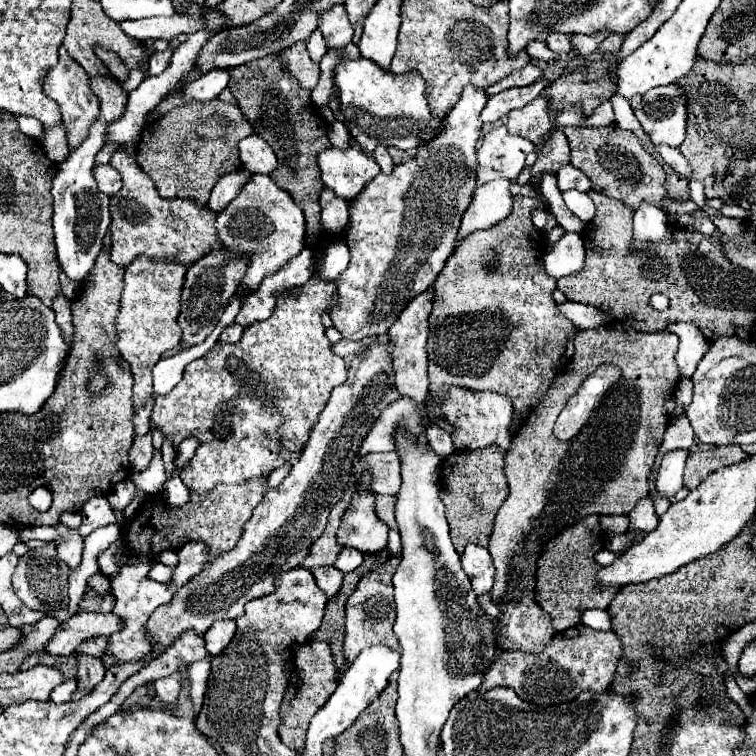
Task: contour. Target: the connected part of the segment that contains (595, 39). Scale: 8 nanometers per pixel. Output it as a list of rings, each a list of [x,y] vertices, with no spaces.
[[[595,32],[595,36],[571,36],[573,46],[579,50],[581,56],[589,56],[593,52],[597,52],[597,48],[601,46],[601,42],[609,36],[611,32]]]

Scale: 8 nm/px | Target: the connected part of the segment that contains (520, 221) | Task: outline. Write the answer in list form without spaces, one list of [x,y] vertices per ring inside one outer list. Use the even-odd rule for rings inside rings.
[[[515,196],[515,208],[511,212],[511,216],[507,216],[507,220],[501,220],[499,224],[495,224],[495,228],[491,230],[479,230],[479,232],[473,232],[471,236],[467,236],[463,240],[463,244],[459,244],[453,252],[453,256],[447,260],[445,268],[441,270],[441,274],[437,276],[435,280],[435,288],[439,288],[439,300],[435,300],[433,304],[433,312],[429,316],[429,340],[427,340],[427,354],[429,354],[429,398],[427,400],[433,400],[435,406],[427,406],[427,414],[429,414],[429,422],[427,424],[435,424],[437,420],[439,422],[445,422],[445,416],[443,412],[439,410],[439,404],[447,398],[447,390],[451,386],[457,386],[457,388],[467,388],[467,390],[473,390],[473,392],[497,392],[497,394],[503,394],[507,398],[511,398],[513,402],[513,414],[515,416],[521,416],[521,418],[527,418],[535,406],[539,404],[539,400],[543,398],[543,394],[549,390],[553,378],[557,376],[557,360],[563,356],[565,352],[565,344],[569,338],[575,336],[575,326],[571,324],[571,320],[567,320],[565,316],[559,316],[555,312],[555,300],[553,300],[553,290],[555,290],[555,280],[551,280],[551,276],[547,276],[547,272],[543,272],[543,252],[545,252],[545,246],[547,246],[547,236],[543,232],[539,232],[533,224],[531,224],[531,208],[535,208],[535,204],[539,204],[539,208],[545,208],[545,204],[537,198],[521,198],[521,196]]]

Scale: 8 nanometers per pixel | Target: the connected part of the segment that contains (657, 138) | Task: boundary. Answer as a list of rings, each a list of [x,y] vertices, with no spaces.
[[[679,84],[651,88],[635,116],[655,144],[679,146],[687,132],[687,96]]]

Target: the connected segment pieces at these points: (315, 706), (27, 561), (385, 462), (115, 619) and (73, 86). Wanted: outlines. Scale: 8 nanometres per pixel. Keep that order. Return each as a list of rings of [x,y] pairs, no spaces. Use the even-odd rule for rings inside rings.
[[[313,638],[307,644],[301,644],[301,648],[297,648],[297,652],[295,652],[293,670],[289,676],[289,686],[287,686],[283,704],[281,704],[283,724],[279,726],[279,736],[281,736],[283,744],[287,744],[289,748],[295,748],[295,750],[305,748],[305,734],[309,728],[309,720],[329,700],[329,696],[335,692],[337,684],[339,684],[337,682],[337,668],[333,664],[329,642]]]
[[[53,546],[37,548],[19,560],[19,566],[13,576],[15,594],[27,608],[55,616],[61,608],[67,608],[69,604],[69,598],[67,598],[69,572],[71,572],[69,566],[57,558],[57,550]]]
[[[397,452],[387,454],[367,454],[353,460],[351,476],[359,478],[361,472],[369,470],[373,474],[371,490],[377,494],[397,494],[401,486],[401,460]]]
[[[79,612],[63,622],[63,628],[55,632],[51,646],[45,646],[47,654],[65,656],[75,654],[81,642],[97,636],[113,636],[123,630],[123,620],[115,612]]]
[[[59,46],[59,62],[57,62],[57,66],[53,66],[53,68],[49,68],[45,72],[43,92],[45,92],[45,96],[49,96],[51,100],[55,100],[59,104],[63,124],[67,128],[67,138],[69,138],[71,150],[77,148],[87,138],[87,128],[95,122],[95,116],[99,116],[99,98],[93,94],[91,84],[89,84],[89,76],[83,70],[83,66],[79,66],[67,54],[67,50],[63,46]]]

